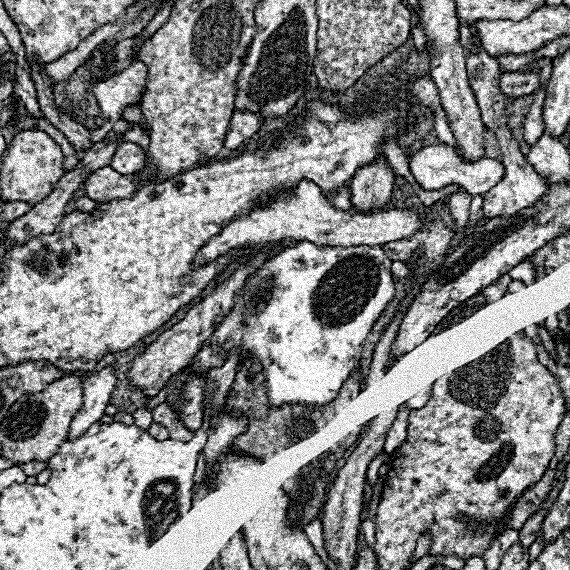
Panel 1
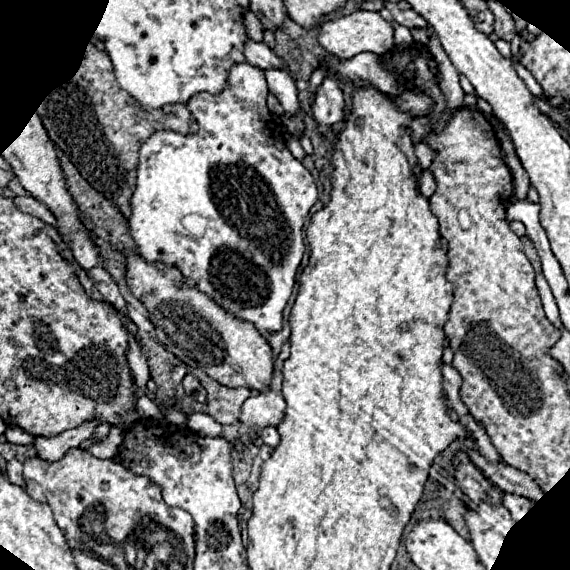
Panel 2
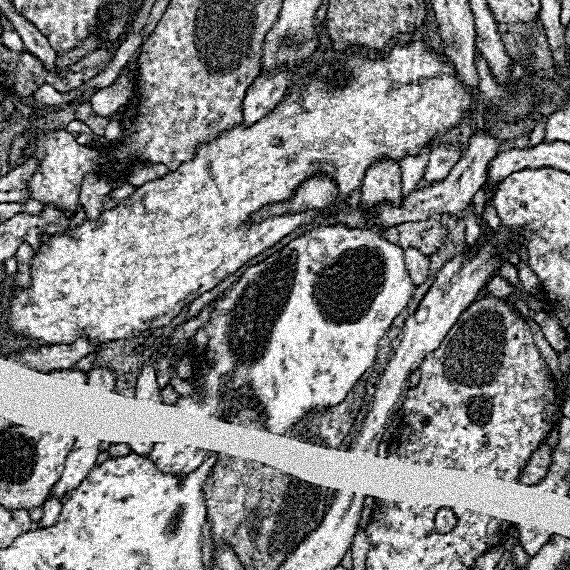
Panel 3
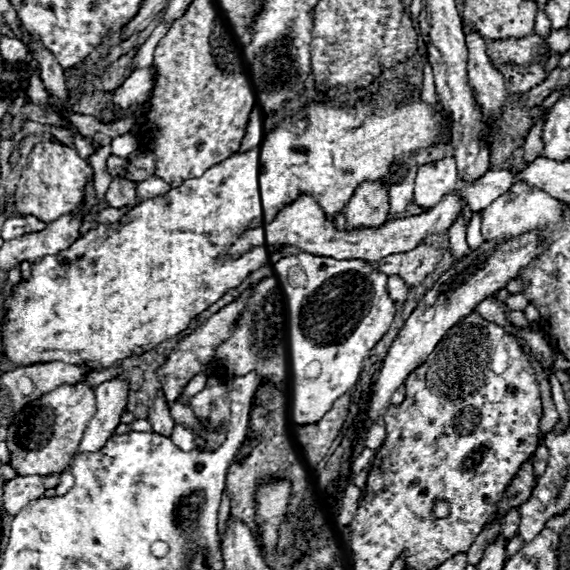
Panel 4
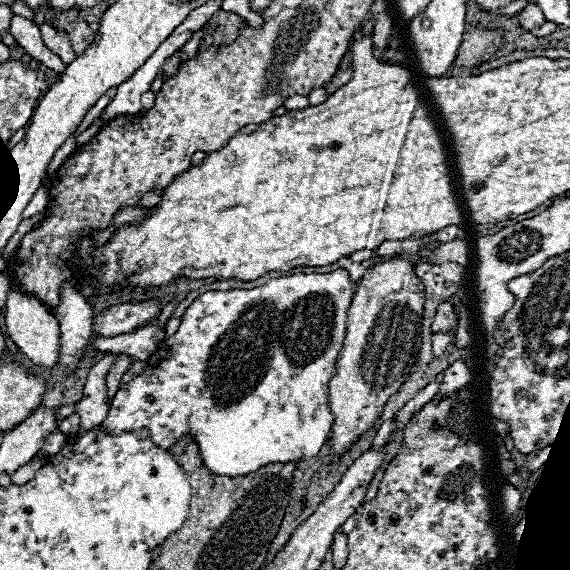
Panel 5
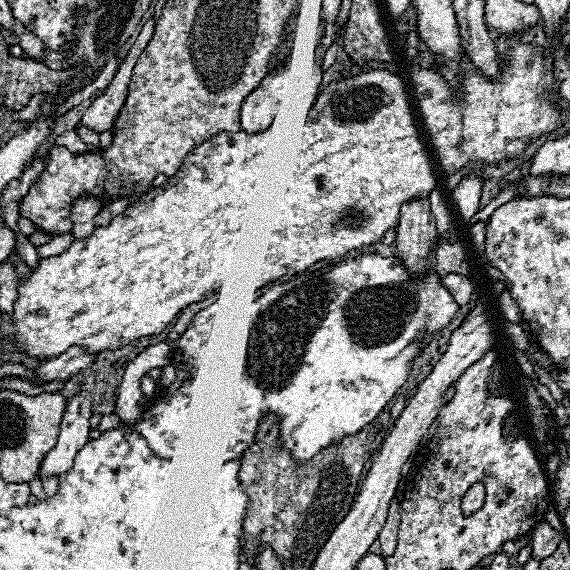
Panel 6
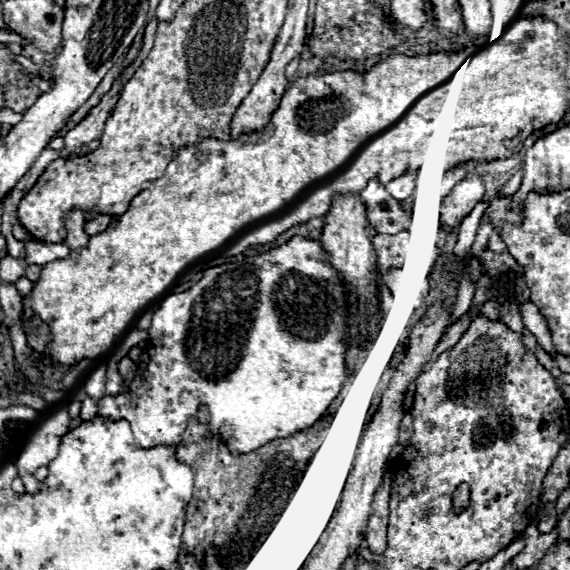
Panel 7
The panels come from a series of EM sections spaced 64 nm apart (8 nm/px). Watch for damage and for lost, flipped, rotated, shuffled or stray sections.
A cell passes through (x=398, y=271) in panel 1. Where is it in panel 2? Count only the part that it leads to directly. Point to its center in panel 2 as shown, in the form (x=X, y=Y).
(x=191, y=386)

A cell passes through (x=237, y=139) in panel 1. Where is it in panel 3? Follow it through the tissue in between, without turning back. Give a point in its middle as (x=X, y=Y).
(x=268, y=91)

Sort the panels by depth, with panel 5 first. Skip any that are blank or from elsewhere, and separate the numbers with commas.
5, 2, 7, 6, 3, 4, 1

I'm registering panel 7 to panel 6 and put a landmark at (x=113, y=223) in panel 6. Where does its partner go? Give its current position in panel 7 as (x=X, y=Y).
(x=102, y=229)

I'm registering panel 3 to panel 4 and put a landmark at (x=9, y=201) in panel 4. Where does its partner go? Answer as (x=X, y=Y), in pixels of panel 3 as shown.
(x=8, y=183)

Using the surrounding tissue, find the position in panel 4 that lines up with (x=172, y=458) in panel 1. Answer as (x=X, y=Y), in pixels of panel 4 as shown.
(x=197, y=471)

